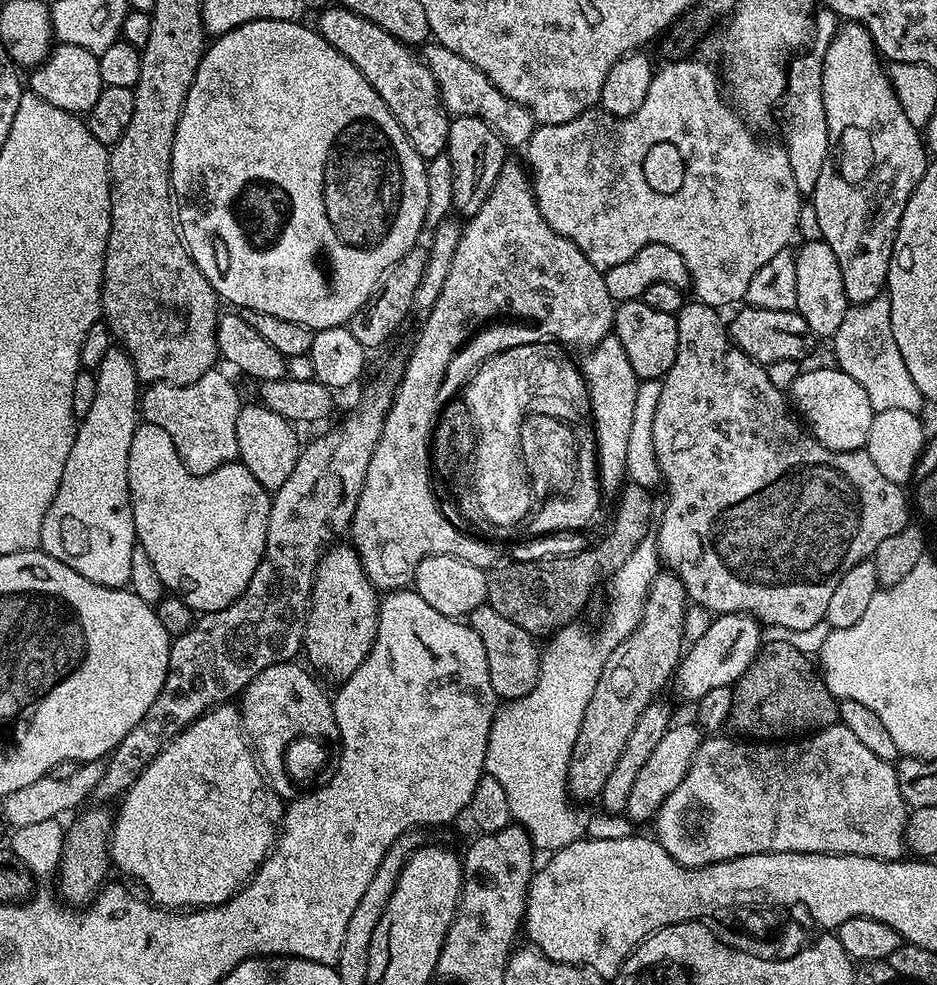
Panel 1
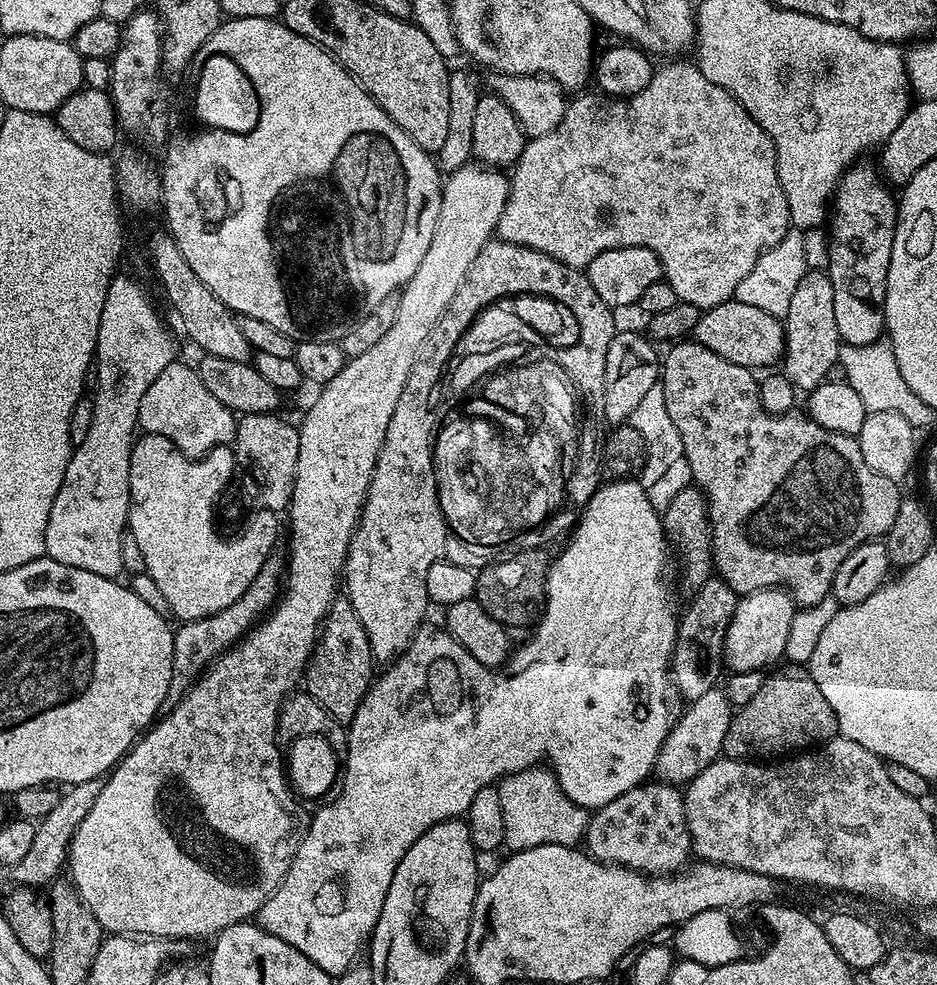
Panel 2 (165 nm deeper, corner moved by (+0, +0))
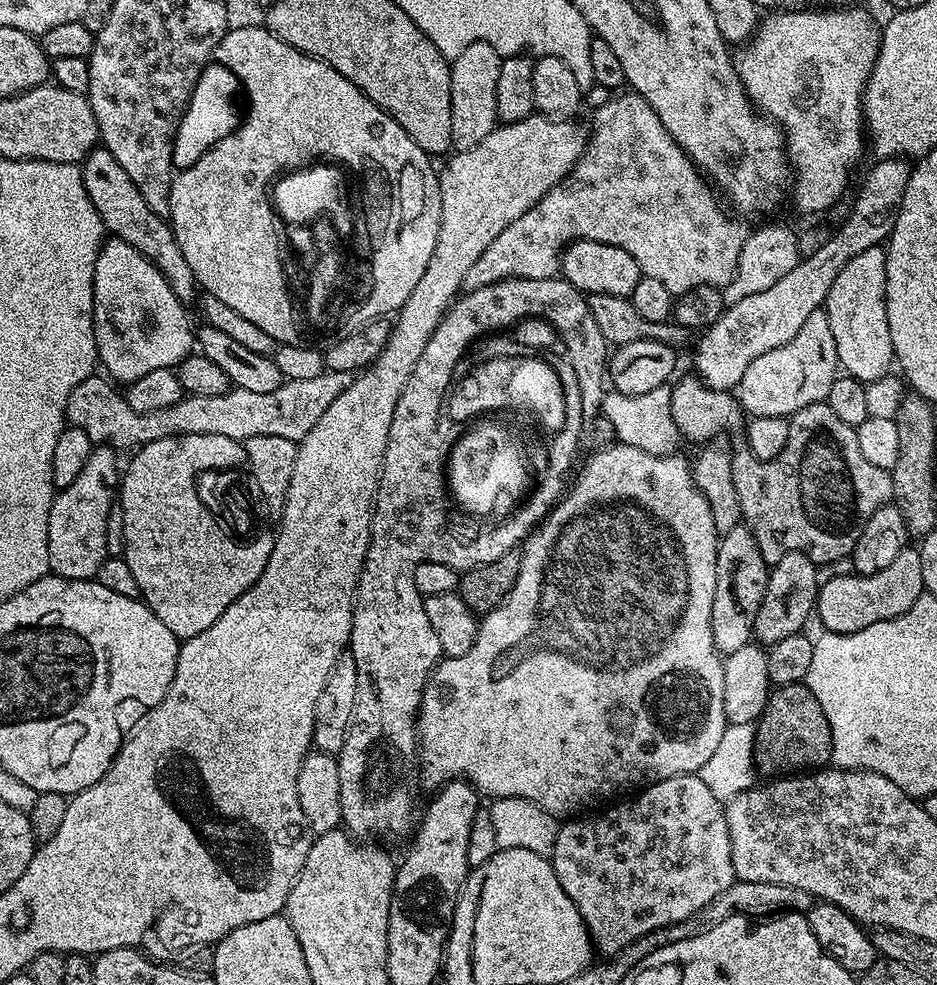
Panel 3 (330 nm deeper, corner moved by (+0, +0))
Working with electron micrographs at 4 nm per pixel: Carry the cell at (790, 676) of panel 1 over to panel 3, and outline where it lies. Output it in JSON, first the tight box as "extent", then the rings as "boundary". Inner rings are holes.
{"extent":[754,683,832,778],"boundary":[[[807,683],[776,688],[769,695],[764,712],[755,721],[754,763],[768,778],[783,778],[805,770],[819,770],[832,759],[830,722]]]}

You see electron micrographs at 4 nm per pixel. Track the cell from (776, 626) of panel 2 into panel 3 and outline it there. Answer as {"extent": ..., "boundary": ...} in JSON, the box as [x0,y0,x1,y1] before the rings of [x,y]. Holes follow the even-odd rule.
{"extent":[752,552,818,646],"boundary":[[[791,552],[786,554],[777,564],[771,565],[768,574],[766,594],[762,598],[762,606],[758,606],[758,614],[752,627],[755,639],[761,645],[767,646],[774,642],[782,642],[782,638],[790,638],[790,634],[801,631],[812,612],[812,607],[818,604],[818,580],[816,584],[818,565],[806,554]]]}

